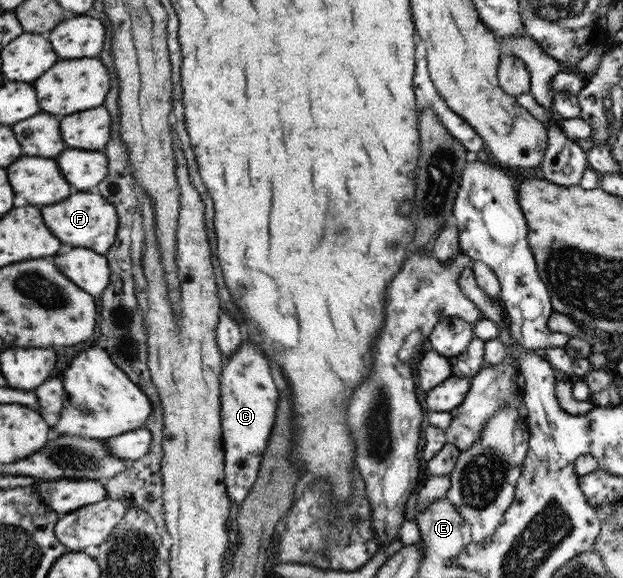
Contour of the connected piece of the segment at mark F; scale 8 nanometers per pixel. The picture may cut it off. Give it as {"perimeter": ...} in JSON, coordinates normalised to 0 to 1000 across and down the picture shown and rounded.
{"perimeter":[[[154,329],[119,334],[112,337],[112,344],[71,358],[67,365],[74,365],[74,386],[80,386],[80,400],[87,400],[87,407],[93,407],[93,413],[100,413],[103,424],[144,427],[148,434],[161,436],[162,441],[186,427],[183,420],[186,420],[186,393],[189,393],[188,365],[181,351]]]}

